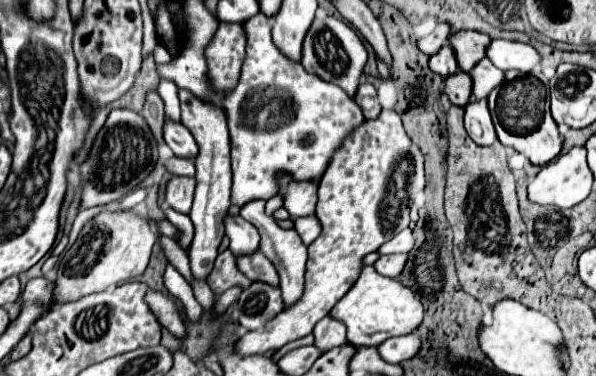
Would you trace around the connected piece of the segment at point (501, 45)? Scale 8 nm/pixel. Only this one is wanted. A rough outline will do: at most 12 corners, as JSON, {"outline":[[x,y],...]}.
{"outline":[[493,39],[487,57],[503,71],[529,75],[541,63],[535,47]]}

